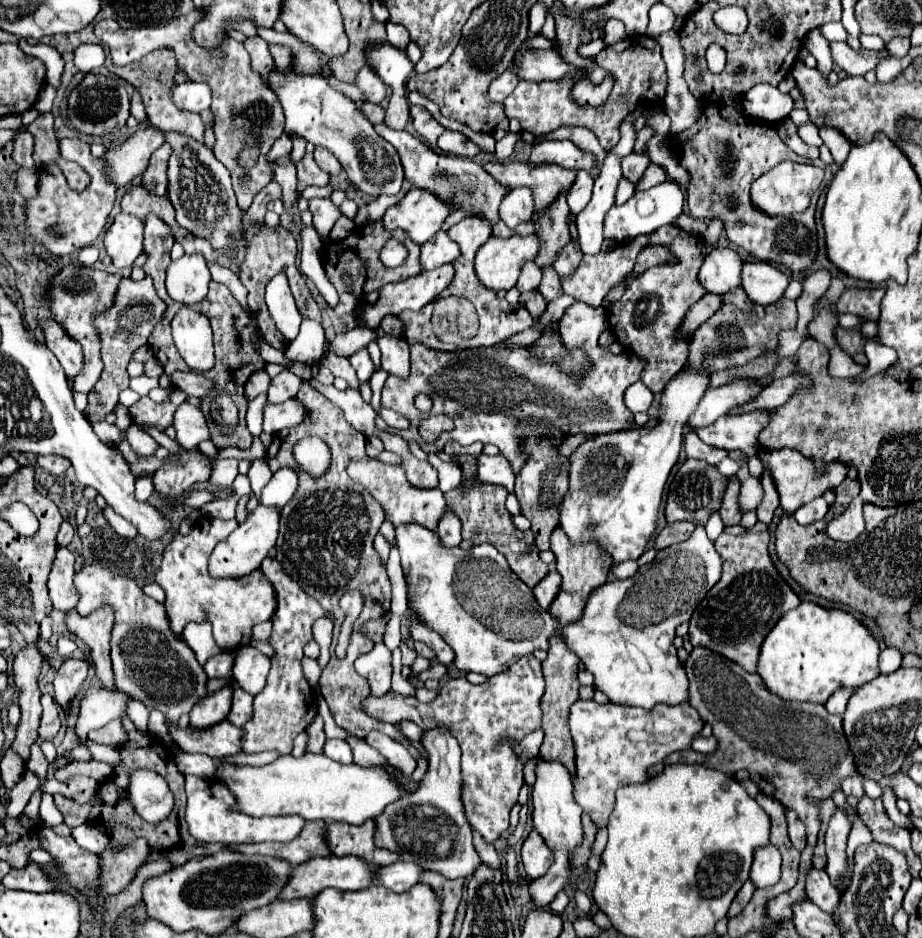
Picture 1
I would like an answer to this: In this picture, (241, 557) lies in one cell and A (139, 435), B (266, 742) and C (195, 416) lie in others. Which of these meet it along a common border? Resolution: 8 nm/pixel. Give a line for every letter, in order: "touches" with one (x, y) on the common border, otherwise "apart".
A: apart
B: touches (265, 558)
C: apart

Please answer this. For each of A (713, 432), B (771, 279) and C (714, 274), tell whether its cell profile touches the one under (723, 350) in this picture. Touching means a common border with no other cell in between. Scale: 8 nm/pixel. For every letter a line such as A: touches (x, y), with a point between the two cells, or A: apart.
A: apart
B: touches (758, 303)
C: touches (732, 288)

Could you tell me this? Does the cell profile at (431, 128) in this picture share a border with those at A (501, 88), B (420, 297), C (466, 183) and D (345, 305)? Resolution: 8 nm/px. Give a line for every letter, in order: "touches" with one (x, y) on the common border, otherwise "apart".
A: apart
B: apart
C: touches (423, 141)
D: apart

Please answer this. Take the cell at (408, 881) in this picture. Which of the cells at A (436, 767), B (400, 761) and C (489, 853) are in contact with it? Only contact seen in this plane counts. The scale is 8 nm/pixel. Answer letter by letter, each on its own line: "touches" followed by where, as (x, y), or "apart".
A: touches (415, 863)
B: apart
C: apart

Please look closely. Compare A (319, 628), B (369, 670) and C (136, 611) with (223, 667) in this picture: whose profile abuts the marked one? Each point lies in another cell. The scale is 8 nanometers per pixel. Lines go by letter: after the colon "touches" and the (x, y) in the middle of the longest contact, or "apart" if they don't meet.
A: apart
B: apart
C: touches (205, 672)

